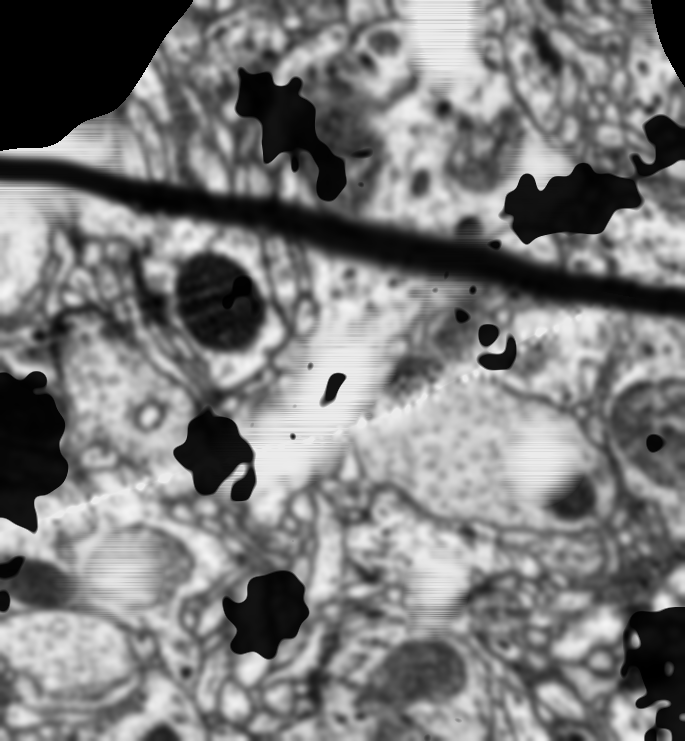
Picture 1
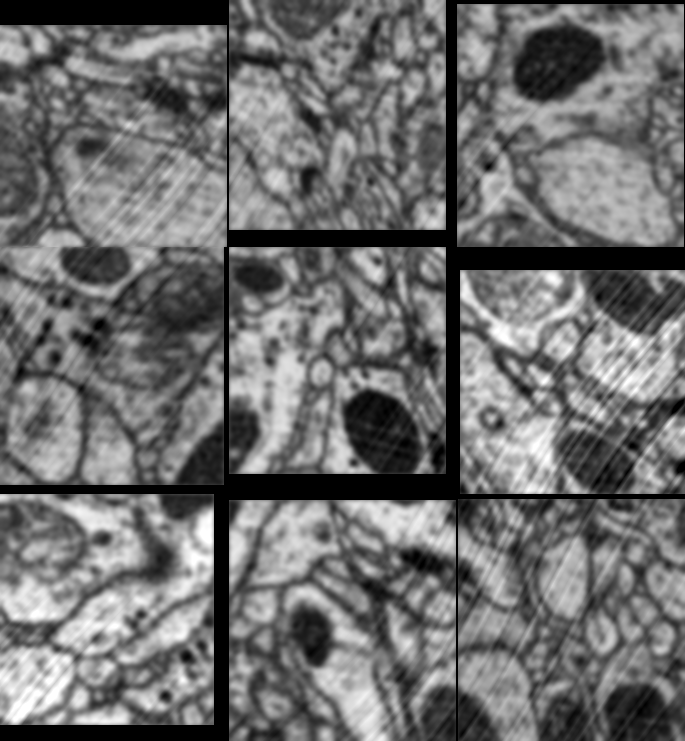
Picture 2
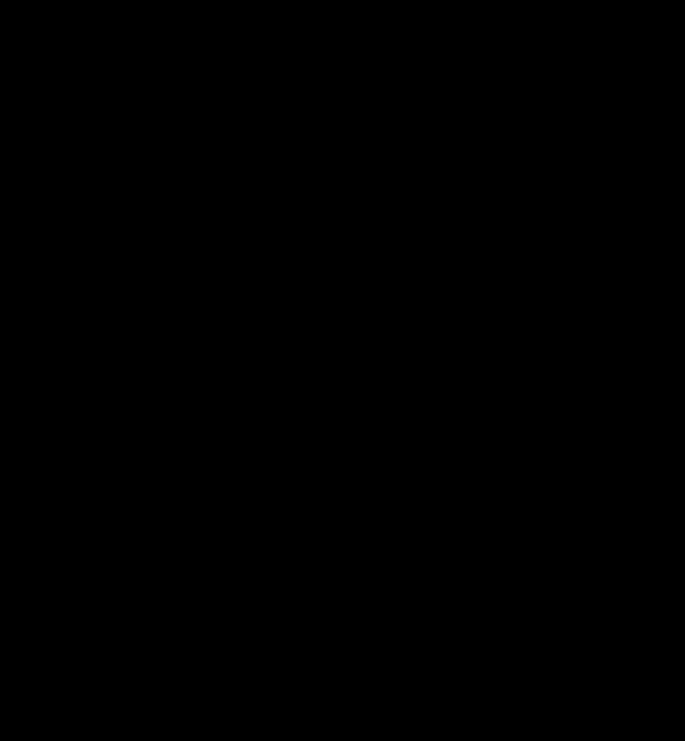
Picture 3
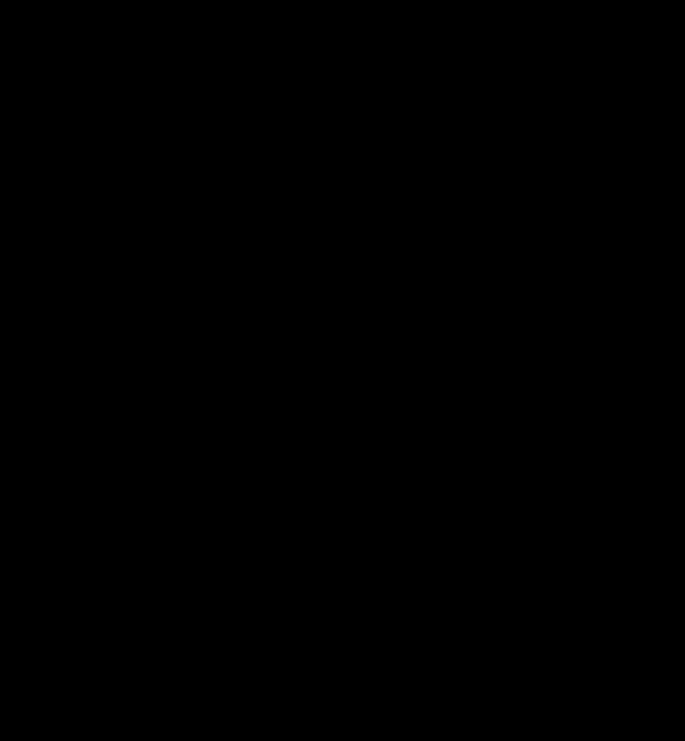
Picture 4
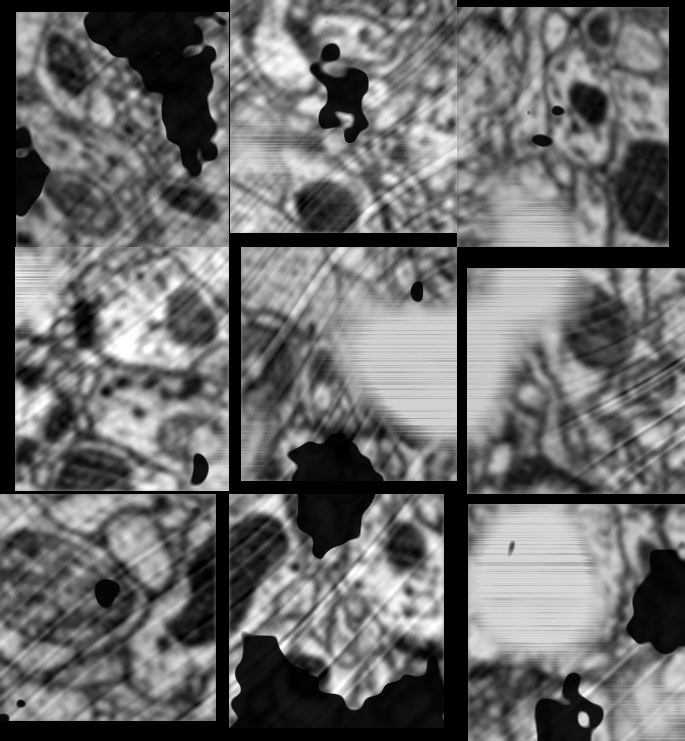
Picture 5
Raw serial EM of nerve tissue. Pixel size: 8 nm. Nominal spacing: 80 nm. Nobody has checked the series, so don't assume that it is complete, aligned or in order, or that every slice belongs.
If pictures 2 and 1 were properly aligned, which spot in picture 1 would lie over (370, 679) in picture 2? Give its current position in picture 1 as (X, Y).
(155, 123)

